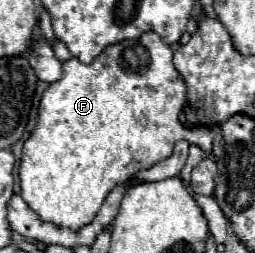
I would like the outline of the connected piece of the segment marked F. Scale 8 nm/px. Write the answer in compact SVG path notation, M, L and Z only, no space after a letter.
M145 32L137 40L117 42L105 48L91 64L83 64L77 58L63 62L63 76L45 90L39 104L37 126L23 146L19 182L27 206L37 212L41 220L77 232L97 218L107 194L115 186L127 182L133 172L151 168L169 158L179 140L189 140L209 154L213 130L207 130L205 126L190 129L179 122L185 94L185 82L173 66L173 52L155 32Z

